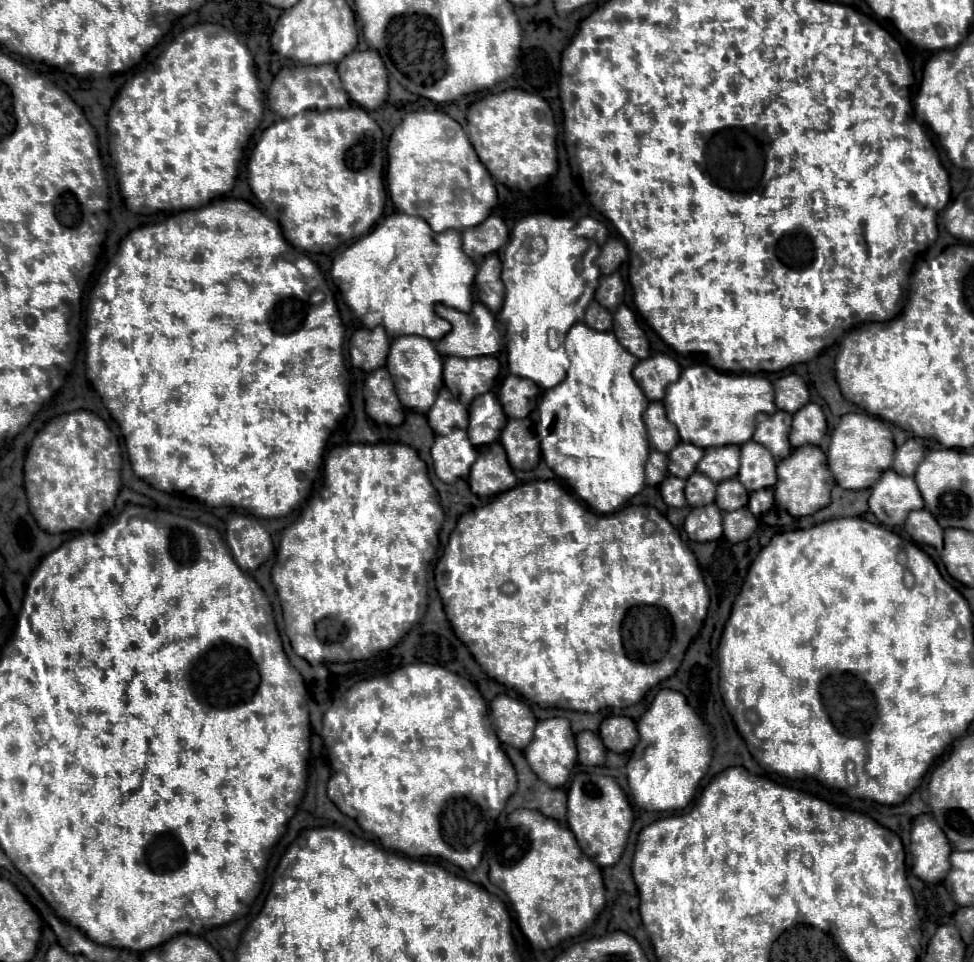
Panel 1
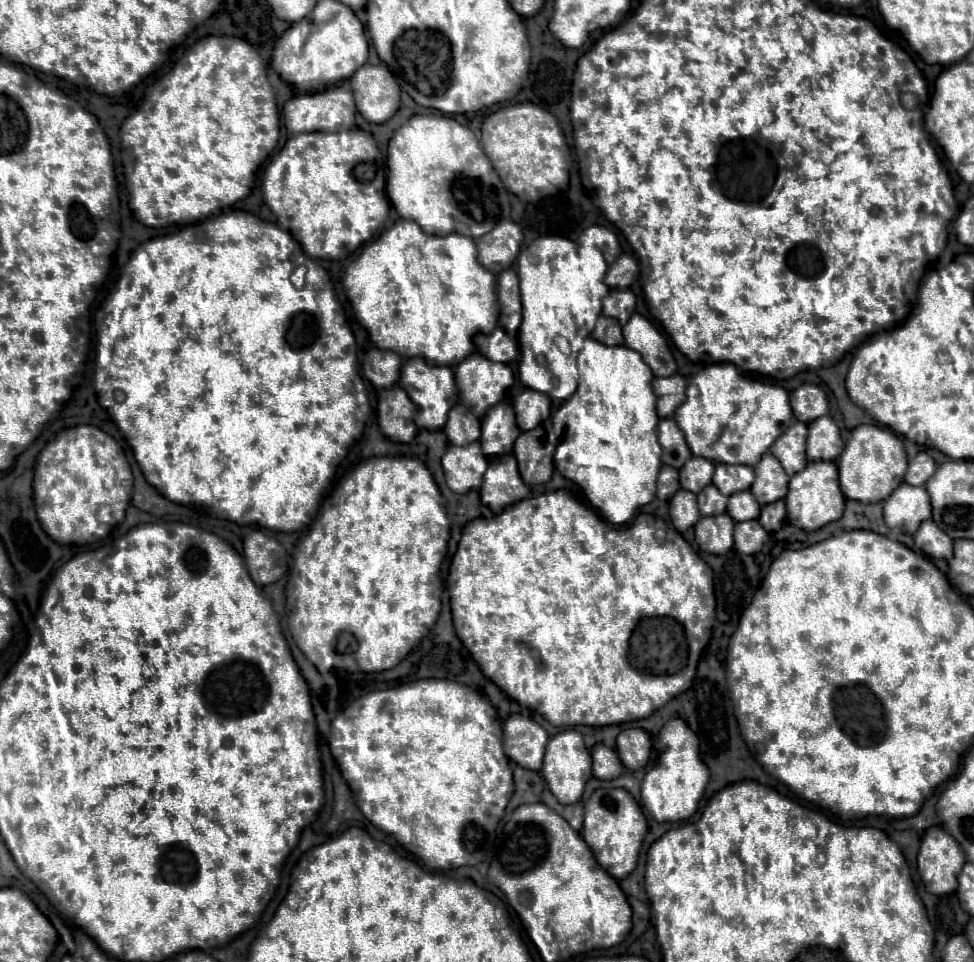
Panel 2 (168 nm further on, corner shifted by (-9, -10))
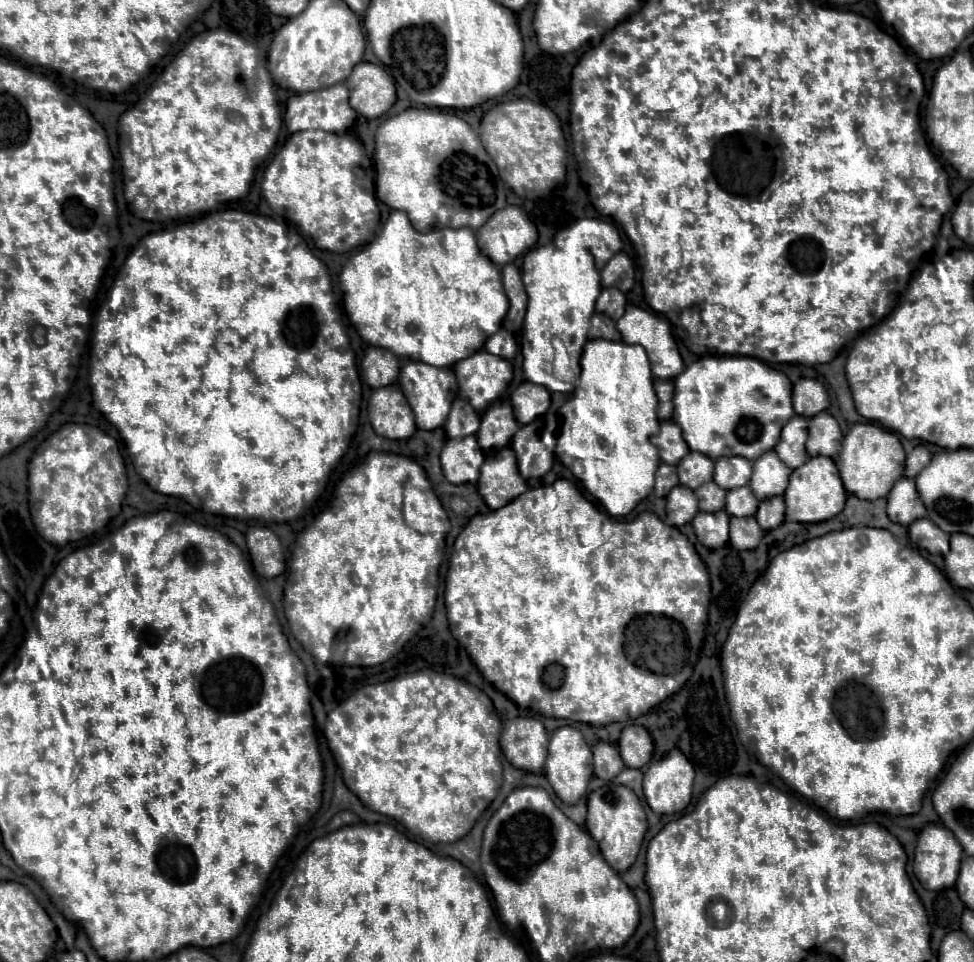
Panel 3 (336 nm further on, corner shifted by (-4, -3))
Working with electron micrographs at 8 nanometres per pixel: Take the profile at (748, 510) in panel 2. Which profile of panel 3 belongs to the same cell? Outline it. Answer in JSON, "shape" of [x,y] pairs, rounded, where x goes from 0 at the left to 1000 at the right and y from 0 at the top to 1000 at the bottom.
{"shape":[[[757,506],[746,510],[746,525],[744,531],[755,537],[771,537],[775,535],[775,527],[779,527],[779,521],[775,515],[771,515],[771,506]]]}

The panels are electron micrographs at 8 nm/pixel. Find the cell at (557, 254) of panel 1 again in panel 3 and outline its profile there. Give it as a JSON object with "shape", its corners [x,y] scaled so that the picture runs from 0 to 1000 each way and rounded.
{"shape":[[[568,253],[555,255],[551,259],[545,259],[537,269],[537,296],[543,309],[535,352],[539,394],[557,400],[564,406],[586,409],[590,404],[590,398],[574,396],[568,390],[570,365],[566,359],[566,350],[572,348],[582,359],[582,365],[586,369],[586,384],[592,392],[594,369],[599,365],[599,357],[603,354],[605,332],[611,323],[611,313],[617,305],[617,286],[611,278],[611,269],[603,259],[597,259],[594,263],[576,263]]]}

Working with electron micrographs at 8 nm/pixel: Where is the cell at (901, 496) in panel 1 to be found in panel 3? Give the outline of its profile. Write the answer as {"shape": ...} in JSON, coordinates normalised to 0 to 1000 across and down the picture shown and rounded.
{"shape":[[[925,496],[911,515],[911,537],[917,544],[935,546],[939,540],[946,540],[950,535],[952,529],[944,517],[939,500],[933,496]]]}

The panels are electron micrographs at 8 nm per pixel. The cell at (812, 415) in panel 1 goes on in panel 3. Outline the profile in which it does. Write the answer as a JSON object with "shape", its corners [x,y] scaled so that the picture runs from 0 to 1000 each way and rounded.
{"shape":[[[843,427],[841,431],[831,436],[829,471],[833,475],[839,475],[839,473],[859,475],[863,458],[866,458],[866,450],[855,431],[851,431],[849,427]]]}

